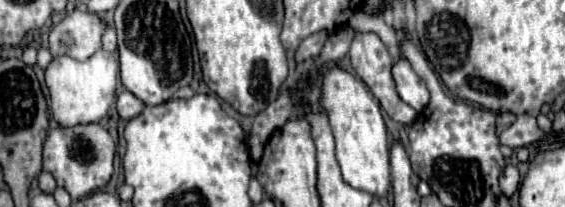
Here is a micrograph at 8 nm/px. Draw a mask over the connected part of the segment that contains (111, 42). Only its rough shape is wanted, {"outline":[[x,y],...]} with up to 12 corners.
{"outline":[[103,20],[103,48],[117,50],[115,28]]}

